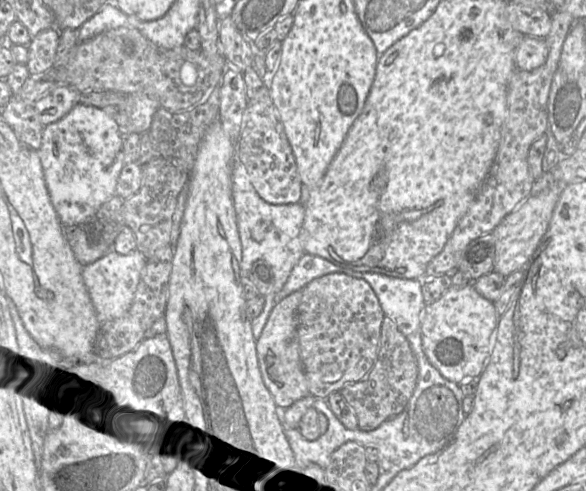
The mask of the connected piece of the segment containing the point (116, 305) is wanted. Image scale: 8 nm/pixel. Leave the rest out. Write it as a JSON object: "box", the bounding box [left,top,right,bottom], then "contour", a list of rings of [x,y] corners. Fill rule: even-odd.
{"box":[82,249,146,323],"contour":[[[111,249],[100,259],[82,268],[83,282],[99,323],[123,317],[129,311],[146,261],[145,256],[136,249],[127,255]]]}

